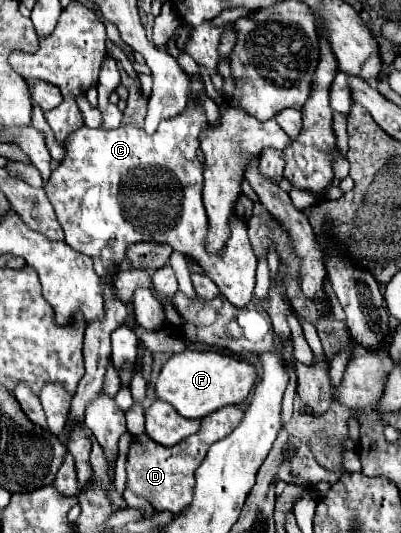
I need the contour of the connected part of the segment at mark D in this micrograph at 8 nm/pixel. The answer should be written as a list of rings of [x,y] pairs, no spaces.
[[[223,406],[217,412],[209,414],[201,420],[201,428],[183,442],[175,446],[159,446],[147,434],[135,436],[127,454],[127,486],[143,496],[155,510],[169,510],[173,514],[181,512],[193,498],[193,472],[203,462],[209,446],[223,436],[227,436],[243,418],[243,410],[239,406]]]

